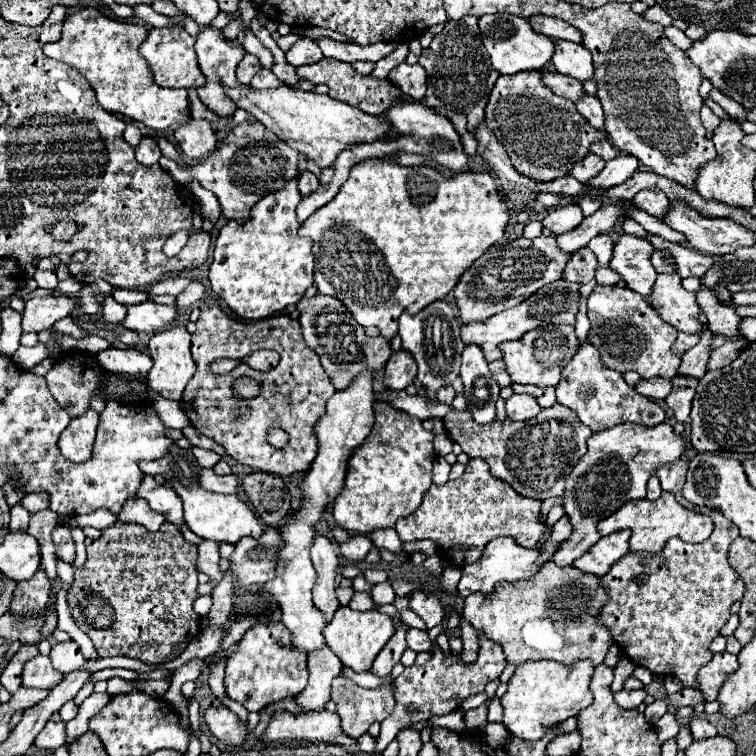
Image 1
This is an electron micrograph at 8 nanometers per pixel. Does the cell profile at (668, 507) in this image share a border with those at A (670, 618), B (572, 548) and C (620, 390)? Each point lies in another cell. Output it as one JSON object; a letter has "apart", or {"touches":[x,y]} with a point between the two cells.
{"A":{"touches":[679,537]},"B":{"touches":[612,513]},"C":"apart"}

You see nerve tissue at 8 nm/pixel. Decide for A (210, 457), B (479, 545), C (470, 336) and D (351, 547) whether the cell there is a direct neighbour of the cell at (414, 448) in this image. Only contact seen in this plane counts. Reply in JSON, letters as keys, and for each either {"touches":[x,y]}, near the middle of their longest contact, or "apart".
{"A":"apart","B":{"touches":[416,508]},"C":"apart","D":{"touches":[359,534]}}

